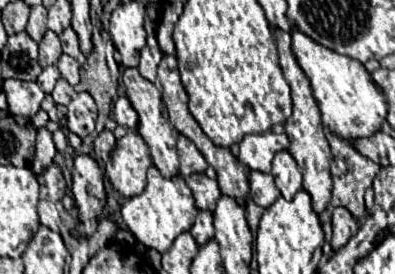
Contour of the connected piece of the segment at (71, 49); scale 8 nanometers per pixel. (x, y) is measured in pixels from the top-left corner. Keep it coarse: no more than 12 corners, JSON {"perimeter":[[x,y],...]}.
{"perimeter":[[69,27],[61,33],[63,53],[79,57],[77,33]]}

